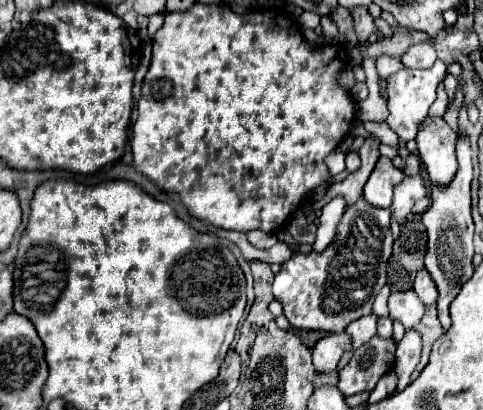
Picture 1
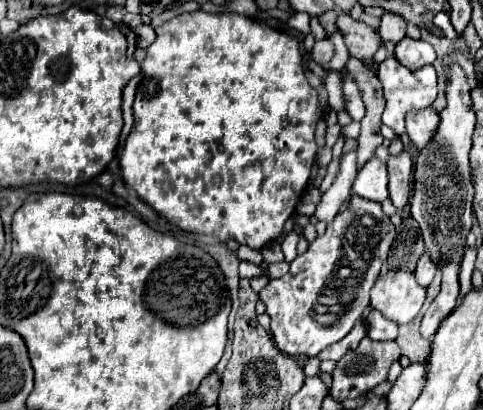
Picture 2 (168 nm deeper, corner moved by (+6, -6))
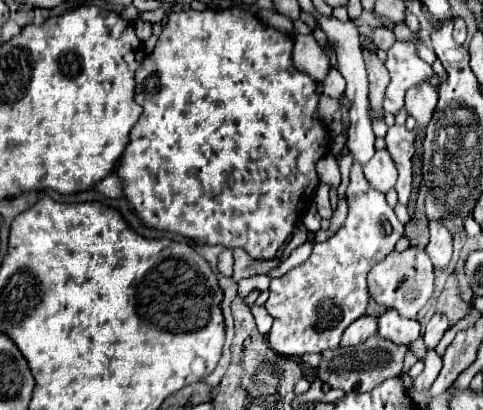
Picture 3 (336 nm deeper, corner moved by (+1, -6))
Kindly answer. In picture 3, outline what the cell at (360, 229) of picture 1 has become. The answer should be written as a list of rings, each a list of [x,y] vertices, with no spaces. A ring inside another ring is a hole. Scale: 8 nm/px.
[[[353,164],[347,190],[349,216],[329,240],[313,246],[313,254],[301,266],[281,278],[271,280],[267,312],[273,316],[269,346],[289,358],[325,352],[339,346],[341,334],[357,318],[365,316],[369,304],[367,274],[381,262],[403,236],[403,224],[397,219],[383,194],[377,194],[365,182],[361,166]]]

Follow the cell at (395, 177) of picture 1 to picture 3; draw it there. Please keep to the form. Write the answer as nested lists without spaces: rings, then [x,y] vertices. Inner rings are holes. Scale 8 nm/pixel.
[[[387,150],[375,152],[375,156],[363,166],[363,172],[365,172],[365,178],[369,180],[369,184],[377,192],[387,194],[395,186],[397,168],[395,168],[393,160],[389,158],[389,152]]]

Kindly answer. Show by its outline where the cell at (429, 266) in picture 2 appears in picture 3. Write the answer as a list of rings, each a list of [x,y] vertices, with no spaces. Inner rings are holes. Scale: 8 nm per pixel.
[[[429,222],[429,230],[431,230],[431,238],[429,238],[425,252],[431,258],[435,268],[445,268],[451,260],[453,238],[451,238],[449,230],[445,230],[445,226],[441,226],[441,222]]]

